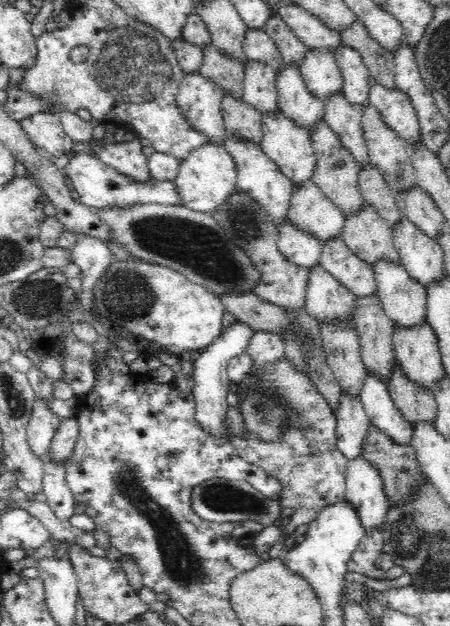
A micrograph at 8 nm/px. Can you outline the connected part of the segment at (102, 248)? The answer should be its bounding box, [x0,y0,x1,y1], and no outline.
[71,235,114,317]

